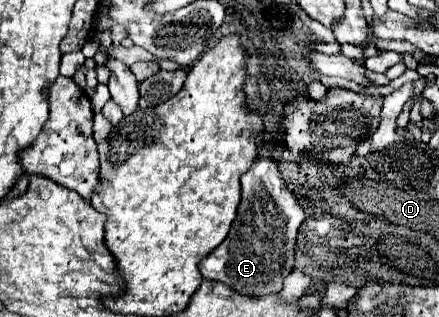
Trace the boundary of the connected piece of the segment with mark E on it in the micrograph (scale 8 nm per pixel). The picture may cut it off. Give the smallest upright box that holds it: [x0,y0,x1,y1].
[201,151,305,297]

